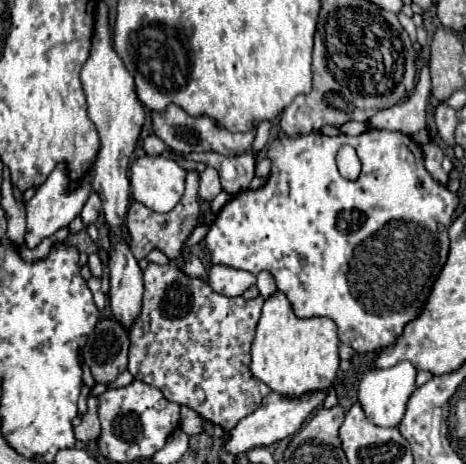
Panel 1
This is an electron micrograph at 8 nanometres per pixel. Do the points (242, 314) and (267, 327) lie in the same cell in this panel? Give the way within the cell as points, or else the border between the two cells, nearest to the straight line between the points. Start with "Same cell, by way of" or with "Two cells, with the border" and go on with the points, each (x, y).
Two cells, with the border (266, 300), (261, 316), (258, 318), (256, 335), (251, 345), (252, 359), (250, 368), (251, 373), (257, 379), (264, 381), (272, 389), (272, 392)

